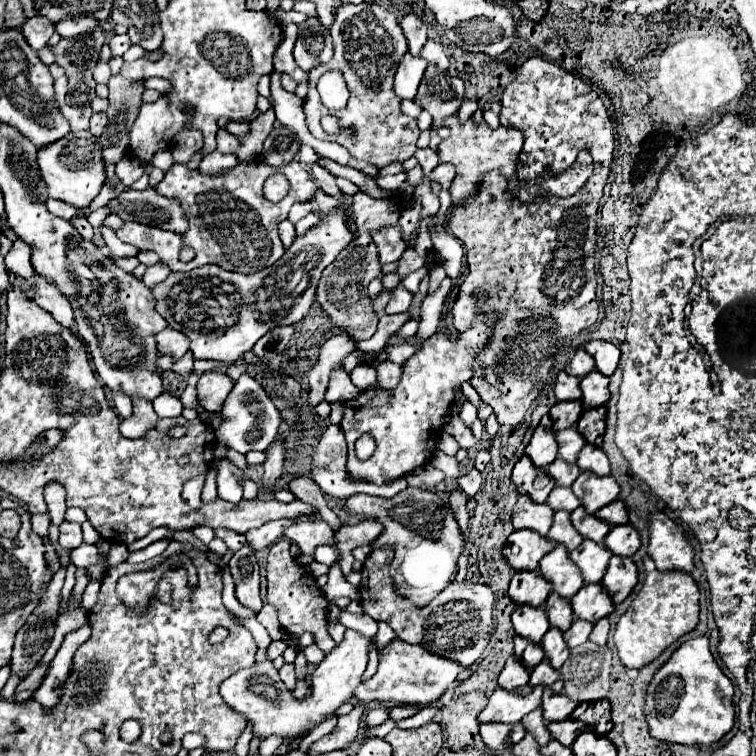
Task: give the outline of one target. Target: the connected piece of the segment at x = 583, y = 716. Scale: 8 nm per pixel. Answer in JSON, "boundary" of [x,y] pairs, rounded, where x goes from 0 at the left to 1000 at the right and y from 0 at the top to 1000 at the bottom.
{"boundary":[[[791,926],[791,929],[770,929],[757,942],[759,952],[775,955],[786,968],[802,974],[810,966],[810,947],[807,947],[807,929]]]}

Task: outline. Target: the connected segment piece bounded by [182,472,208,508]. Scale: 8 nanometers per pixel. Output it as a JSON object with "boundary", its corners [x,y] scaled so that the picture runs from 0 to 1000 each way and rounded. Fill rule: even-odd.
{"boundary":[[[272,624],[272,627],[262,627],[262,630],[251,632],[251,635],[243,640],[241,659],[249,664],[251,672],[265,672],[265,669],[267,669],[265,653],[267,653],[267,646],[270,646],[270,635],[272,635],[272,630],[275,630],[275,624]]]}

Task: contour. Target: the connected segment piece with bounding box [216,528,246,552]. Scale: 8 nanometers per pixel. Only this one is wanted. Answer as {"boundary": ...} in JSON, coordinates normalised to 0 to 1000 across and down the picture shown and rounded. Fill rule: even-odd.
{"boundary":[[[286,698],[286,709],[294,712],[307,730],[317,728],[317,725],[325,720],[323,706],[315,706],[315,704],[307,704],[307,701],[299,701],[299,698]]]}

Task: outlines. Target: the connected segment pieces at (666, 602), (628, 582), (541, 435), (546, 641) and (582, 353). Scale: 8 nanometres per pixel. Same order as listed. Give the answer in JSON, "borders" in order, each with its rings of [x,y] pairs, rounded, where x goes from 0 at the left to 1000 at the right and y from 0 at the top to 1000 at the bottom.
{"borders":[[[[860,738],[852,741],[854,767],[828,812],[817,820],[812,849],[817,857],[817,868],[828,884],[852,884],[865,876],[886,852],[892,852],[899,841],[915,836],[923,825],[923,775],[910,757],[884,757],[876,759],[868,754]]],[[[810,735],[807,749],[796,765],[799,778],[807,783],[812,799],[820,799],[831,791],[836,778],[844,772],[844,751],[836,738]]],[[[717,550],[712,566],[704,574],[701,587],[696,590],[696,601],[704,606],[704,611],[714,619],[722,619],[725,614],[730,614],[735,608],[738,601],[738,585],[733,579],[730,571],[730,558],[728,550]]],[[[728,831],[728,833],[722,836],[722,841],[717,844],[717,854],[720,854],[722,870],[728,873],[730,884],[735,884],[735,886],[738,886],[738,884],[749,876],[749,870],[754,868],[754,857],[749,854],[749,847],[746,847],[743,833]]],[[[765,460],[762,468],[757,471],[757,476],[754,476],[751,484],[749,484],[749,489],[751,489],[754,495],[767,497],[767,500],[775,497],[775,495],[780,495],[786,487],[788,487],[788,484],[786,484],[786,474],[783,474],[772,460]]]]}

